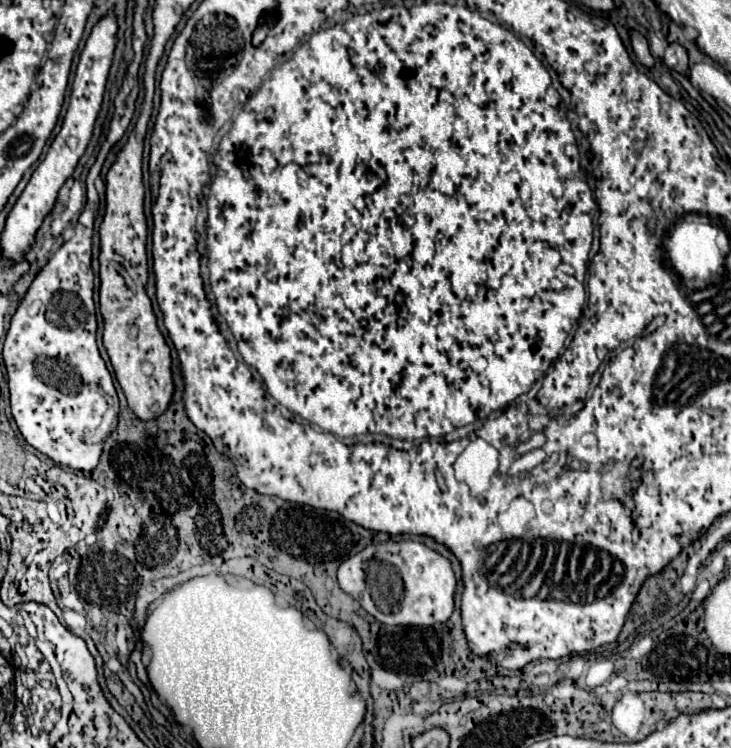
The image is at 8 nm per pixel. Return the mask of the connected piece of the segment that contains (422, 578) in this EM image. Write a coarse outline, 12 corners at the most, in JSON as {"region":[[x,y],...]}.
{"region":[[418,541],[368,545],[338,583],[386,625],[454,611],[448,559]]}

